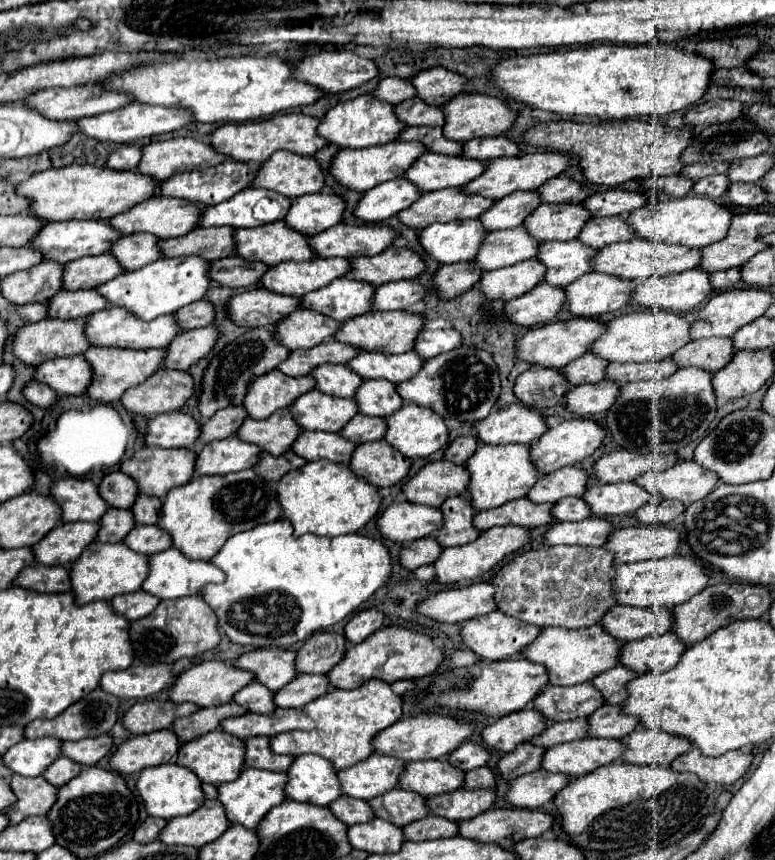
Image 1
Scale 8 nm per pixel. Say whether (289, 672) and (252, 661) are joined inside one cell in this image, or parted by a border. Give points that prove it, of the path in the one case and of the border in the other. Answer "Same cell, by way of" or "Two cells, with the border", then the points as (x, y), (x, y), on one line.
Same cell, by way of (270, 662)

